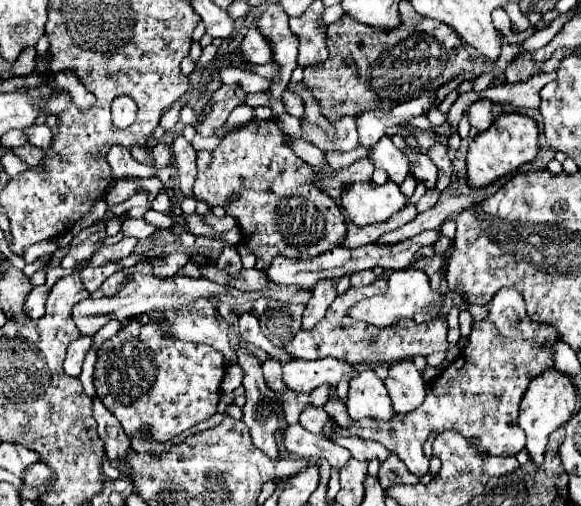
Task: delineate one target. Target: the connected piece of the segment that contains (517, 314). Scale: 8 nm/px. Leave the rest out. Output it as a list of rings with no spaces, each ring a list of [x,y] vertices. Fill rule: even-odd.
[[[511,288],[499,290],[487,308],[489,316],[483,322],[473,324],[469,346],[447,370],[429,382],[425,400],[419,408],[407,414],[395,414],[391,422],[361,418],[351,422],[347,428],[327,420],[323,426],[325,436],[331,440],[331,434],[339,430],[339,434],[345,436],[381,442],[418,477],[429,470],[429,459],[423,452],[423,445],[431,432],[441,434],[445,430],[453,430],[465,438],[473,436],[479,440],[479,452],[483,454],[515,456],[519,450],[523,450],[525,432],[517,424],[519,404],[529,382],[547,368],[553,368],[553,352],[543,346],[557,340],[557,330],[549,324],[535,324],[525,312],[521,294]]]

